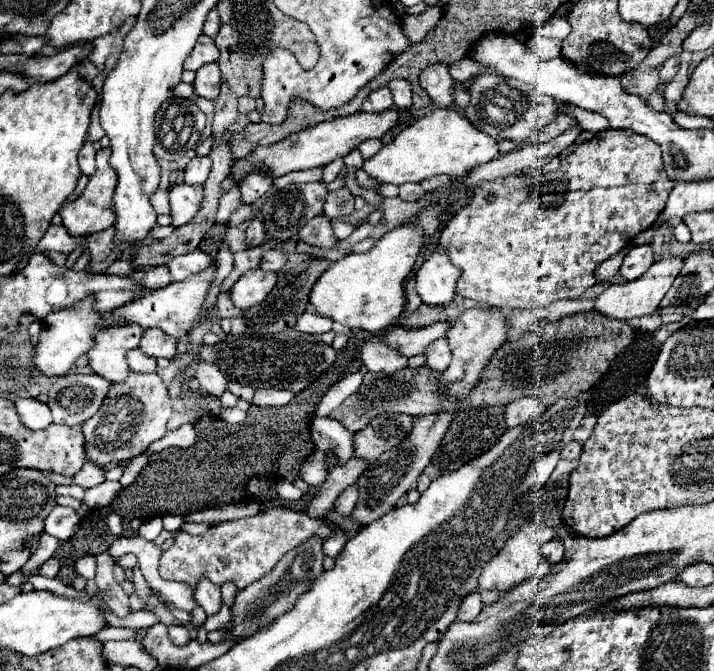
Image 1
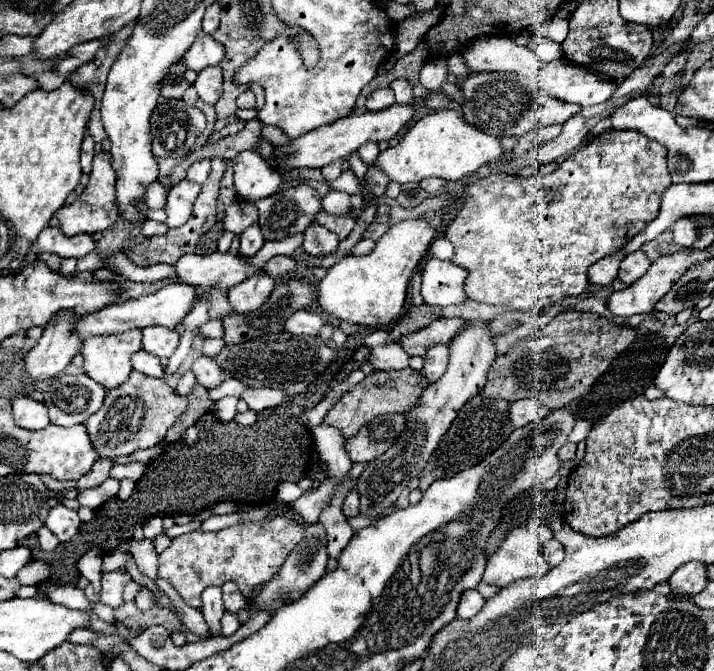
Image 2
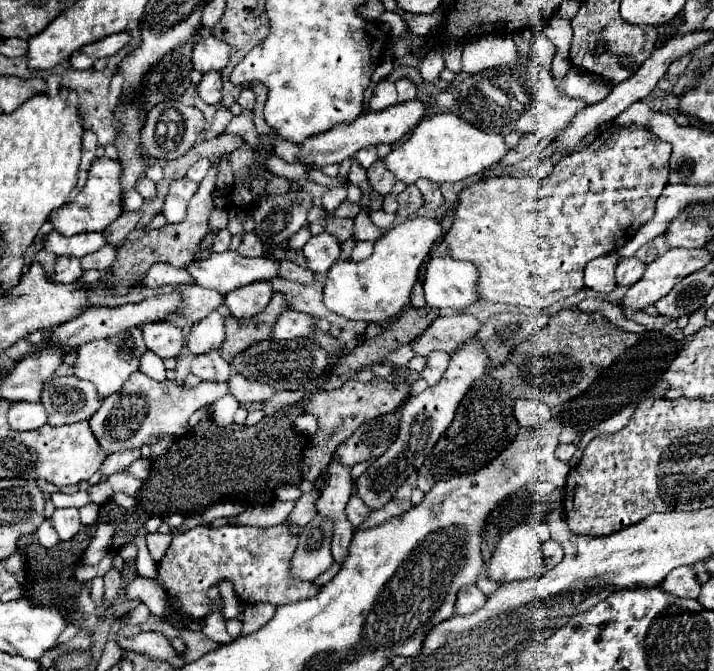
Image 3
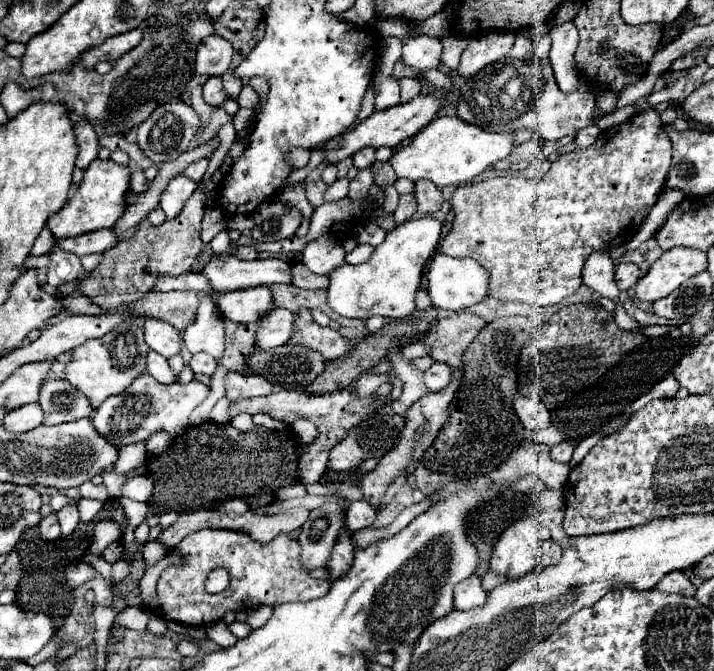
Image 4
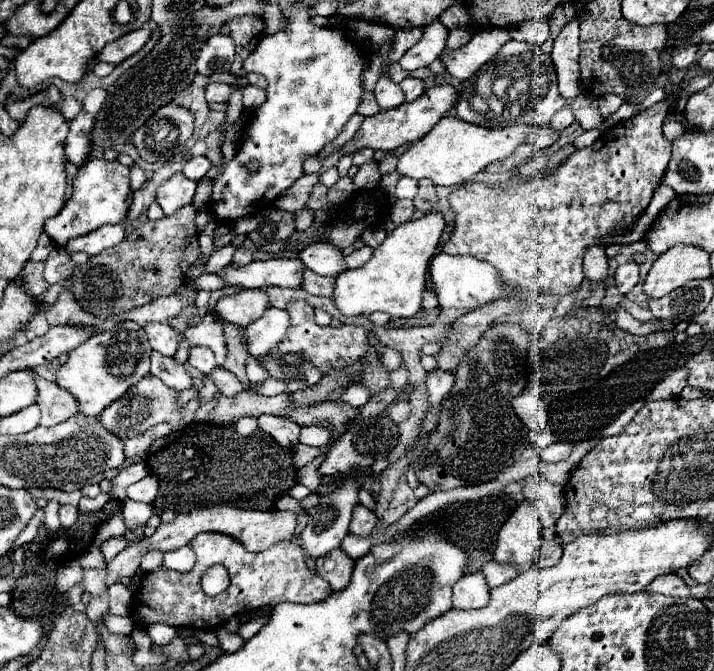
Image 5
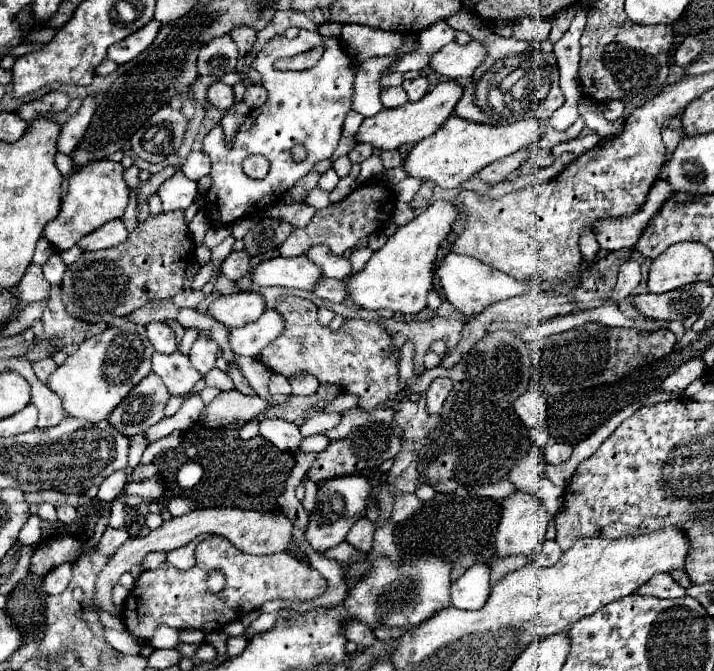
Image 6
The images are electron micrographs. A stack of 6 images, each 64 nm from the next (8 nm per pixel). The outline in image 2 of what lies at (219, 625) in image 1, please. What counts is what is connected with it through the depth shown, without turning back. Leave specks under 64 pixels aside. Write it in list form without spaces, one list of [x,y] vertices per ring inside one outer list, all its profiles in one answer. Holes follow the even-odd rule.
[[[226,612],[224,618],[222,618],[222,634],[224,634],[224,636],[230,636],[230,634],[234,634],[238,628],[240,628],[240,620],[238,620],[238,616]]]

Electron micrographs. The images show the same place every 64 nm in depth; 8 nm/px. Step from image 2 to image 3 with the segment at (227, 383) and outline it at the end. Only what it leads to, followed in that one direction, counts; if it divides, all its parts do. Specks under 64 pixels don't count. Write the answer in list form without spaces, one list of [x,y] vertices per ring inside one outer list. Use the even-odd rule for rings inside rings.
[[[134,372],[128,378],[128,384],[124,384],[120,392],[114,392],[102,400],[102,406],[88,422],[102,448],[108,454],[114,454],[120,450],[132,450],[132,448],[142,448],[144,444],[154,444],[164,434],[170,436],[186,434],[190,430],[188,418],[198,408],[212,404],[224,394],[228,394],[226,384],[200,382],[194,388],[184,388],[170,380],[156,382],[142,372]]]

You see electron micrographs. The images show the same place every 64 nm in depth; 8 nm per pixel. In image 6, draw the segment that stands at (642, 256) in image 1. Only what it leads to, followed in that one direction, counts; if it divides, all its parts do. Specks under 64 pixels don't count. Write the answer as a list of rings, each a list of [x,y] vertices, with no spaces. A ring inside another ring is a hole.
[[[630,260],[630,262],[624,262],[620,266],[620,272],[618,272],[618,284],[614,288],[614,294],[610,292],[608,298],[616,304],[620,304],[624,298],[630,296],[630,292],[640,284],[640,264]]]

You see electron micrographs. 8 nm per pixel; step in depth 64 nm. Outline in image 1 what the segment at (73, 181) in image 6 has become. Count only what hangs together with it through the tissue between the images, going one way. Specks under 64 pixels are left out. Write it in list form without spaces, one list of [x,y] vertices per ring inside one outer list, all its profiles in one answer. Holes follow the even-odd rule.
[[[108,148],[106,150],[100,150],[96,154],[96,172],[90,176],[90,182],[88,182],[86,190],[82,192],[82,196],[76,198],[74,202],[64,204],[58,210],[58,214],[62,216],[64,228],[72,236],[90,236],[94,232],[100,232],[100,230],[110,228],[116,222],[116,212],[112,208],[112,196],[114,196],[114,188],[116,188],[118,176],[116,176],[114,168],[108,164],[108,158],[110,158],[110,150]]]

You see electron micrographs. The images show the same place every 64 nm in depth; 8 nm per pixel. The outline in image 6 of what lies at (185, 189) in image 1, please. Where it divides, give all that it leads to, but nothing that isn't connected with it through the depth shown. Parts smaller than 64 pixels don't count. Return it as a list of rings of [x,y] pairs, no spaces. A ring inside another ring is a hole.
[[[180,170],[168,178],[160,188],[158,194],[162,198],[162,210],[170,212],[170,210],[186,210],[198,196],[198,188],[196,182],[188,180]]]

